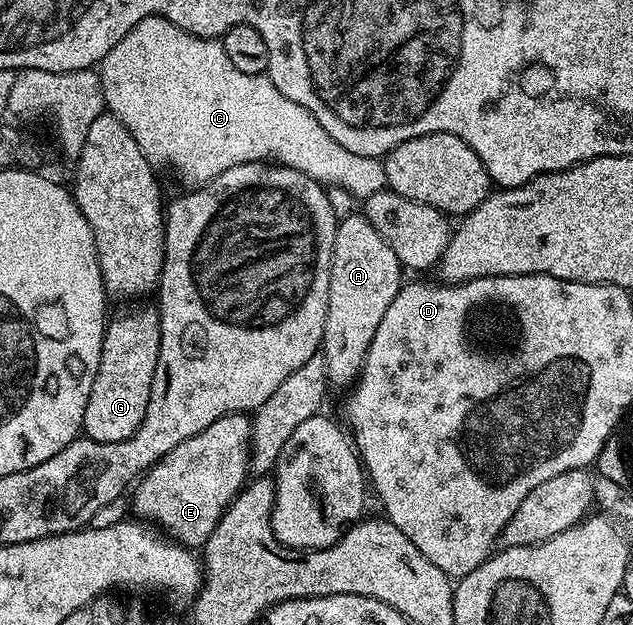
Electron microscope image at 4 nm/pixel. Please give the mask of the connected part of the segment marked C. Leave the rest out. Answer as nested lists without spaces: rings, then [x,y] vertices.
[[[144,18],[139,20],[139,24],[135,24],[131,28],[131,32],[127,32],[127,36],[123,36],[123,40],[119,40],[119,44],[115,44],[115,48],[111,48],[111,52],[107,52],[105,59],[99,63],[99,73],[104,109],[115,115],[123,124],[123,128],[127,128],[127,132],[131,132],[131,136],[135,136],[135,144],[139,144],[139,152],[143,152],[143,156],[150,166],[154,168],[174,166],[187,181],[193,182],[189,184],[212,182],[223,172],[227,172],[239,164],[268,160],[270,163],[290,166],[293,170],[303,172],[326,187],[338,186],[343,188],[347,192],[351,192],[351,196],[355,200],[370,198],[375,196],[375,192],[386,189],[385,164],[382,159],[372,158],[371,156],[355,156],[351,152],[347,152],[347,148],[340,146],[326,132],[323,124],[319,124],[319,120],[315,120],[315,116],[311,116],[311,112],[307,112],[307,108],[303,108],[295,100],[287,100],[287,96],[283,96],[283,92],[279,92],[279,88],[275,88],[275,84],[268,76],[239,72],[239,68],[235,68],[235,64],[231,64],[231,60],[227,60],[227,52],[223,52],[220,41],[216,38],[197,38],[194,34],[183,32],[165,18]]]

